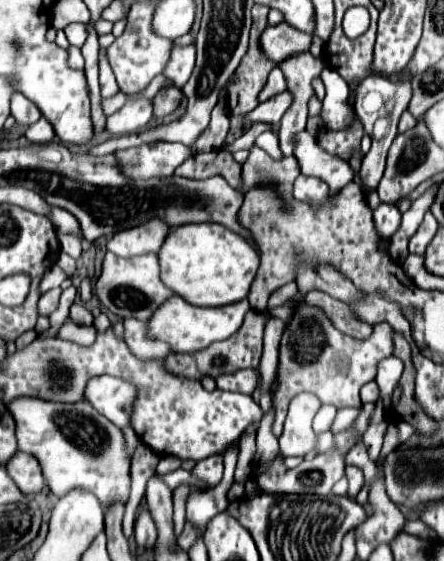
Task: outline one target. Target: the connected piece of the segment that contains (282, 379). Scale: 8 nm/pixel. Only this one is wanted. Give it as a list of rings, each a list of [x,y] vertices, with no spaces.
[[[297,303],[293,315],[285,321],[279,345],[279,379],[273,395],[273,435],[281,435],[289,401],[303,391],[315,393],[319,399],[325,399],[325,403],[335,407],[361,407],[359,389],[375,379],[377,363],[393,353],[391,331],[389,325],[375,325],[373,335],[367,341],[355,341],[341,333],[317,307]]]

